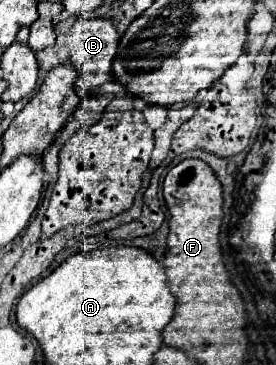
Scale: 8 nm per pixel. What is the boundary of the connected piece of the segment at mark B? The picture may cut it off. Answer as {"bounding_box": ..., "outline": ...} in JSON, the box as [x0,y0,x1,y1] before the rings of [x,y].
{"bounding_box":[68,17,120,89],"outline":[[[80,17],[68,37],[72,63],[78,69],[78,83],[84,89],[94,89],[106,81],[112,81],[112,59],[118,49],[120,35],[110,17]]]}

